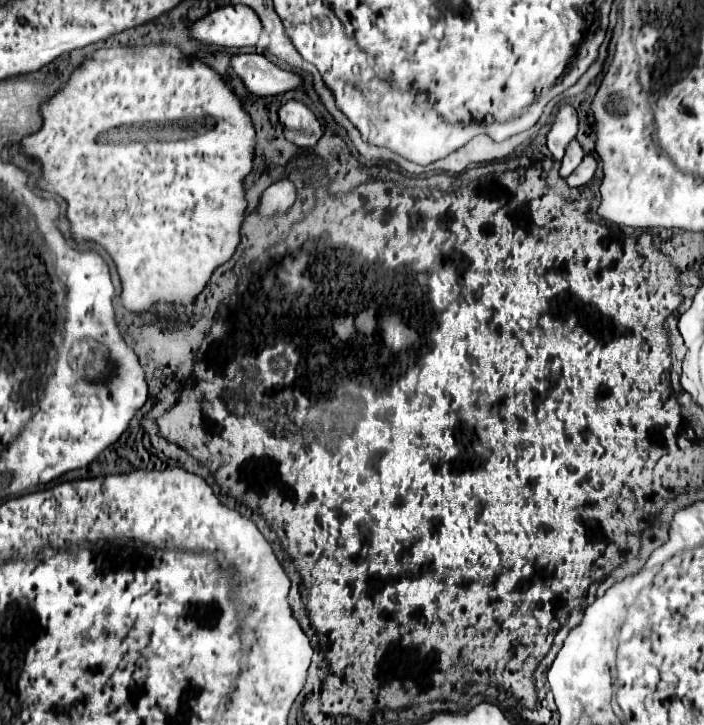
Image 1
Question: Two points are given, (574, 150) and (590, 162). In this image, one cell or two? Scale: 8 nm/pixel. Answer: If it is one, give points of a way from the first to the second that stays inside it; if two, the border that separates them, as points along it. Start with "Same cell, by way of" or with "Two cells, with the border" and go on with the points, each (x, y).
Two cells, with the border (565, 180), (581, 164), (586, 155)

